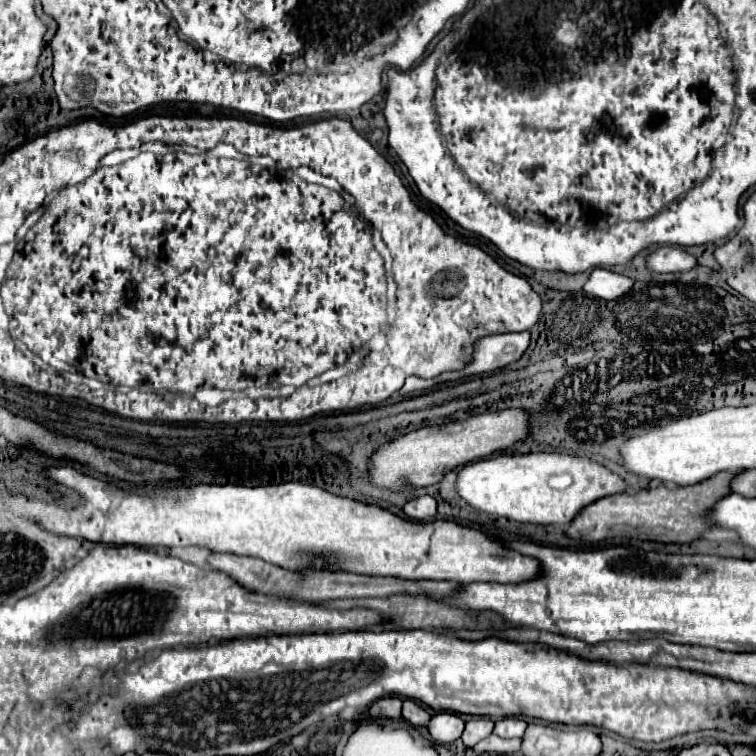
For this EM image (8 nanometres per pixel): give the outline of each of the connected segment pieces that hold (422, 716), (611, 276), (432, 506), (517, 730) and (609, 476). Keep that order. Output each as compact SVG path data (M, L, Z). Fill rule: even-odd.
M404 700L404 704L402 704L402 716L412 726L426 726L430 722L430 718L432 718L430 710L426 710L424 706L420 706L414 700Z
M596 268L588 282L584 284L584 290L596 298L604 298L604 300L616 300L620 296L624 296L626 292L630 292L634 286L634 280L624 276L624 274L616 274L612 270L606 268Z
M420 496L404 504L404 514L416 522L430 522L436 518L436 500L432 496Z
M502 718L494 726L494 734L498 734L500 738L522 738L526 726L528 724L524 720L518 720L518 718Z
M530 452L530 454L500 454L496 458L468 464L458 474L458 494L476 510L506 516L516 522L532 524L566 524L582 506L598 498L626 492L628 484L590 458L578 458L560 452ZM568 474L572 482L566 488L552 488L550 478Z

